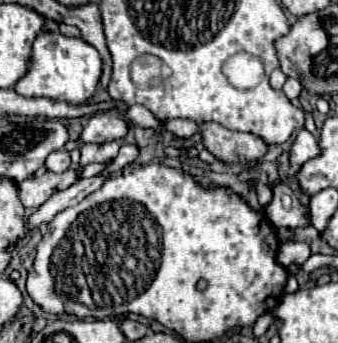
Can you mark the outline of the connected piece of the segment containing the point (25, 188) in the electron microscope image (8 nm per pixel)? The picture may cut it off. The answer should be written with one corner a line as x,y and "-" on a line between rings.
68,169
64,173
50,173
46,171
40,177
26,179
18,183
18,195
26,209
38,209
44,205
56,191
64,191
70,185
74,185
78,179
82,179
80,169

